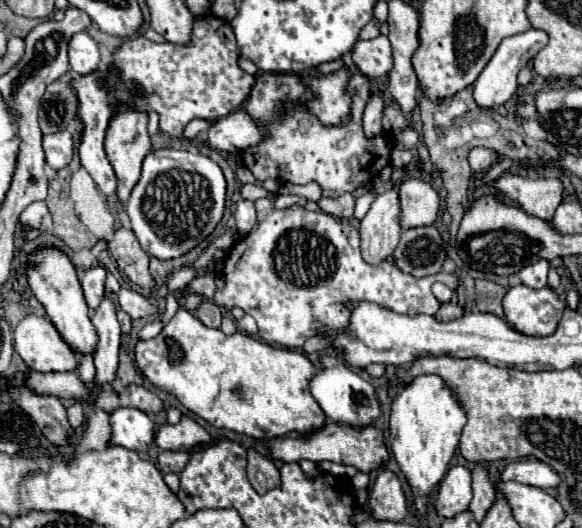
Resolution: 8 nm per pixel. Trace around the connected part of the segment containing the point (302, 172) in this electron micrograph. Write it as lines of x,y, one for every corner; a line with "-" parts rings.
263,73
253,89
251,89
251,95
249,99
245,101
245,111
255,117
259,121
259,125
267,131
267,139
255,147
249,147
243,151
243,165
257,177
257,181
265,181
265,179
275,179
279,183
299,183
299,185
305,185
309,181
315,181
323,187
323,195
325,197
339,197
341,193
351,193
353,189
357,189
359,185
367,183
369,179
375,179
379,175
379,171
389,165
389,159
391,159
391,149
393,149
393,141
391,141
391,135
383,131
383,135
379,135
377,139
367,139
363,135
363,127
361,127
361,117
363,117
363,109
365,109
365,103
369,99
369,79
361,73
353,75
353,79
349,81
349,91
353,93
353,111
351,111
351,119
347,125
343,127
323,127
319,121
313,121
313,127
305,133
299,131
299,115
301,111
297,113
291,113
287,115
285,119
281,119
277,115
277,103
281,99
301,99
305,91
305,85
301,83
301,79
297,75
291,75
291,73

